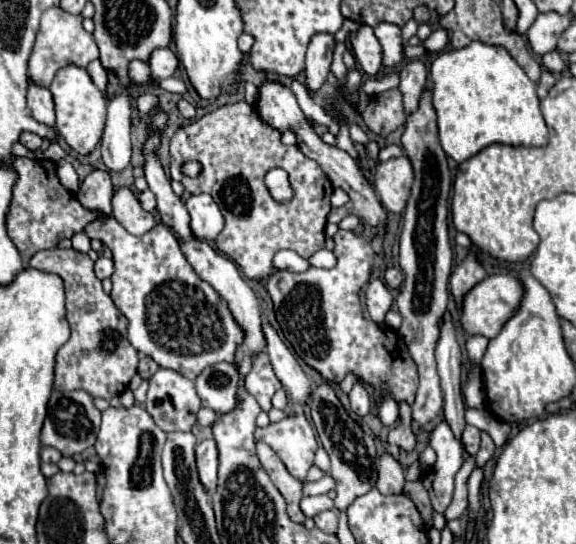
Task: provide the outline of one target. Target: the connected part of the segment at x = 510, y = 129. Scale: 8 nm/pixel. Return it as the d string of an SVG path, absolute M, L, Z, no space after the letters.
M472 42L462 50L446 50L430 66L440 142L448 156L464 162L490 144L544 146L548 128L540 112L536 84L498 46Z

